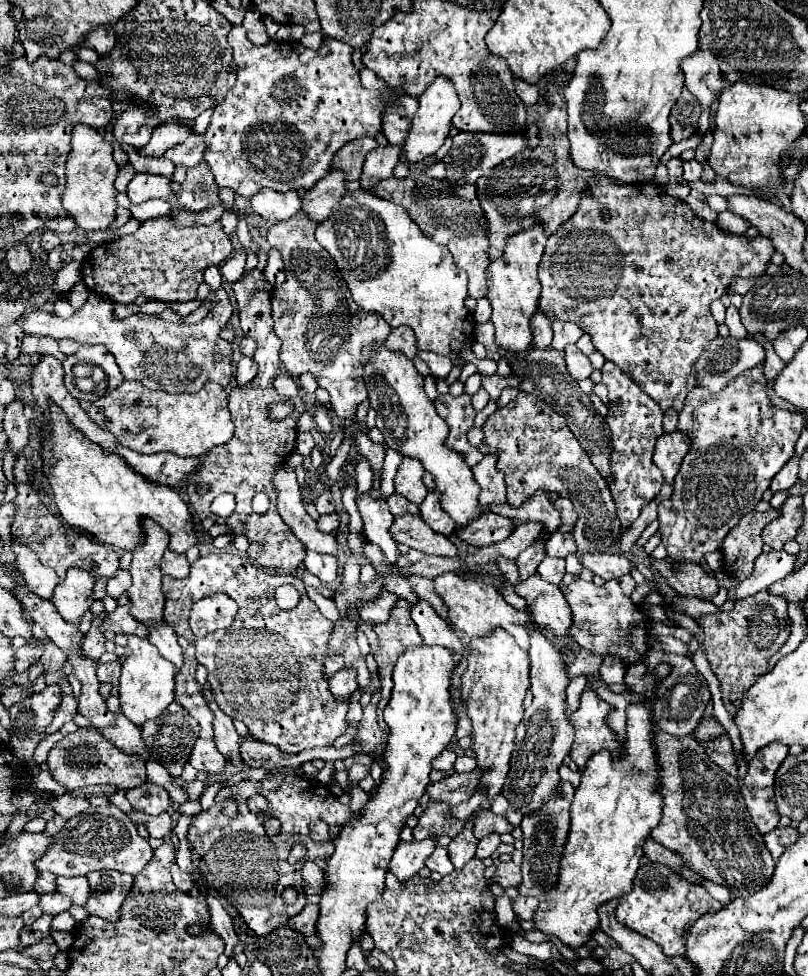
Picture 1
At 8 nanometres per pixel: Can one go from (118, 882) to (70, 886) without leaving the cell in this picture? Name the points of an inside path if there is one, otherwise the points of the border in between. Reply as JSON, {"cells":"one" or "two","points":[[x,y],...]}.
{"cells":"two","points":[[85,906],[87,904],[87,899],[90,893],[90,885],[87,876]]}

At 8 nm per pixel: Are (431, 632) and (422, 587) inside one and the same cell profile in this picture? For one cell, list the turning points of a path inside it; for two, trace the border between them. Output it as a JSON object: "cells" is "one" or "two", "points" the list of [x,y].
{"cells":"two","points":[[418,598],[420,600],[427,601],[427,603],[430,603],[435,608],[435,611],[437,611],[437,613],[443,619],[447,620]]}

